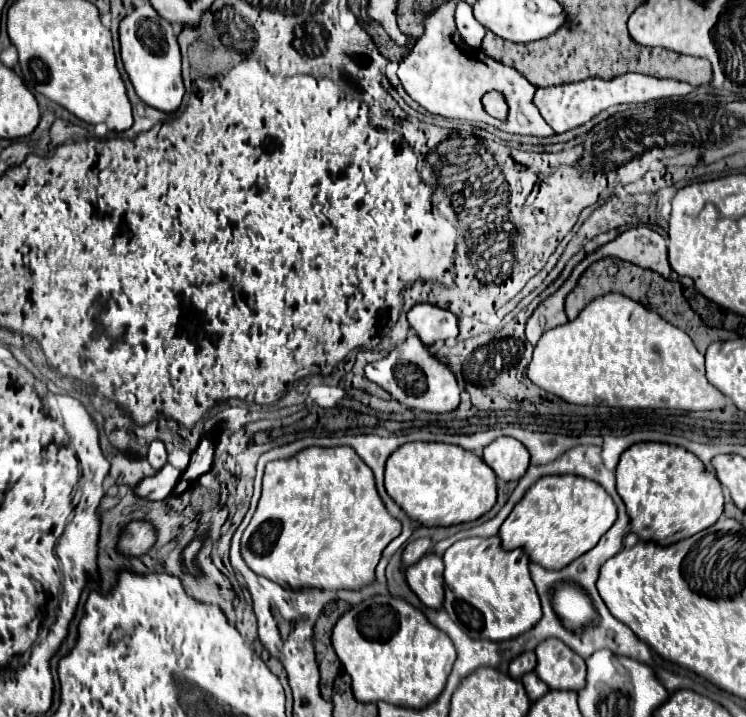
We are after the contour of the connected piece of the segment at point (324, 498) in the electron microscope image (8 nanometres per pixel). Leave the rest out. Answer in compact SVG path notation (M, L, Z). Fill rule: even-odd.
M312 446L266 466L258 510L244 530L240 552L250 570L280 584L286 590L358 590L362 586L374 584L374 568L380 560L380 554L400 532L402 524L388 514L382 498L378 496L372 470L356 456L354 450L348 446Z

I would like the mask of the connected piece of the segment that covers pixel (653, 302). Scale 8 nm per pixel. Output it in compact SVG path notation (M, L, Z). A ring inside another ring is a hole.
M604 258L596 264L592 264L584 274L582 278L578 280L578 286L568 294L566 298L566 316L568 320L574 320L592 300L596 300L598 296L604 296L608 292L616 292L616 294L624 294L636 302L640 302L642 306L646 306L648 310L656 312L658 316L662 316L664 320L668 320L670 324L674 326L680 326L690 338L692 342L696 344L696 348L704 354L706 348L712 344L712 342L718 342L718 340L728 340L730 336L726 336L724 330L716 330L716 328L708 328L700 316L690 308L690 304L686 302L684 298L684 288L680 282L670 282L666 278L662 278L658 272L652 272L652 270L644 270L640 266L634 266L630 262L624 262L620 258Z

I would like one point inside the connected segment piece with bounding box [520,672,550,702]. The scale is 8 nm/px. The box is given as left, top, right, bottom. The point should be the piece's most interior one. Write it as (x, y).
(534, 686)

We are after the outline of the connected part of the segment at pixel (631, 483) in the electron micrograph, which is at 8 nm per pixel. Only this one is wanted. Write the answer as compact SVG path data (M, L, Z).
M640 442L630 446L616 466L616 482L618 482L618 494L626 504L626 512L630 516L632 532L644 540L654 542L660 546L670 546L674 542L680 542L684 538L690 538L706 528L710 528L724 510L724 494L722 484L716 480L716 476L710 472L706 474L706 466L692 456L692 452L672 446L672 444L660 444L660 442Z

